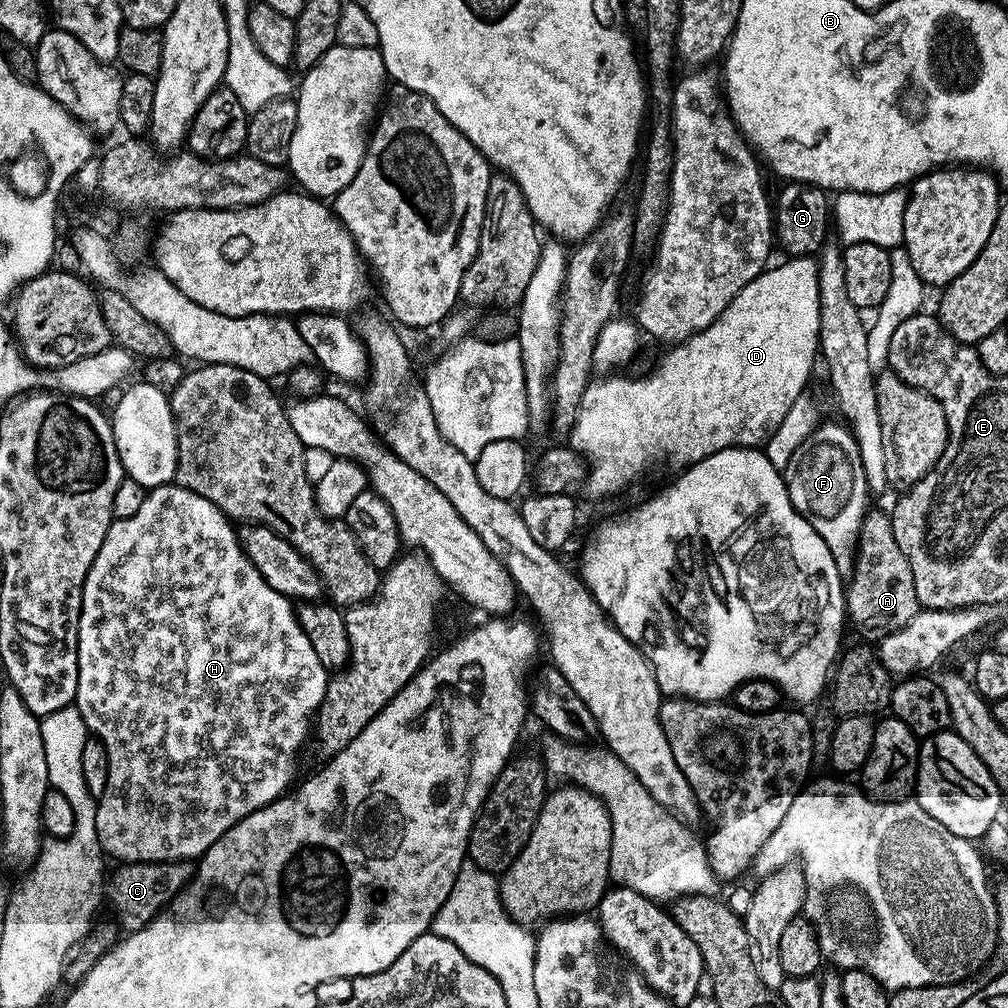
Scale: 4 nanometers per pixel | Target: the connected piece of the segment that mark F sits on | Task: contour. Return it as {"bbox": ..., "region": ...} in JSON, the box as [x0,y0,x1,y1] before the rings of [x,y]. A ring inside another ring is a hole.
{"bbox":[782,423,870,574],"region":[[[817,423],[798,450],[794,450],[790,462],[782,469],[782,475],[792,508],[802,514],[802,518],[814,526],[822,542],[826,542],[841,574],[848,574],[852,570],[860,524],[870,508],[870,493],[858,442],[851,431],[840,424]]]}

